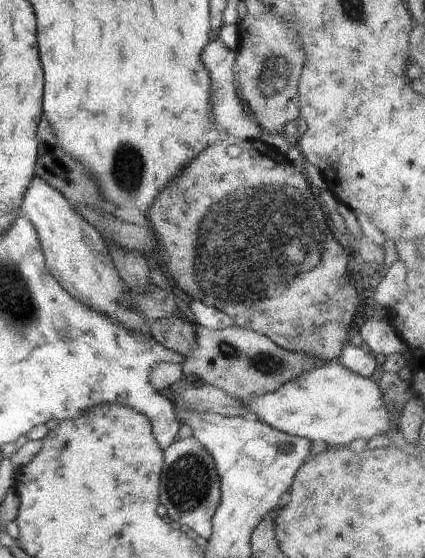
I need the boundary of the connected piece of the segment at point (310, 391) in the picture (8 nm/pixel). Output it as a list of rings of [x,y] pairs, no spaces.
[[[338,360],[322,362],[309,371],[303,371],[275,392],[251,397],[244,406],[251,417],[278,431],[306,438],[312,443],[322,441],[328,446],[340,447],[347,447],[357,439],[368,442],[373,436],[387,435],[393,427],[398,427],[400,418],[383,402],[376,381],[347,370]]]

